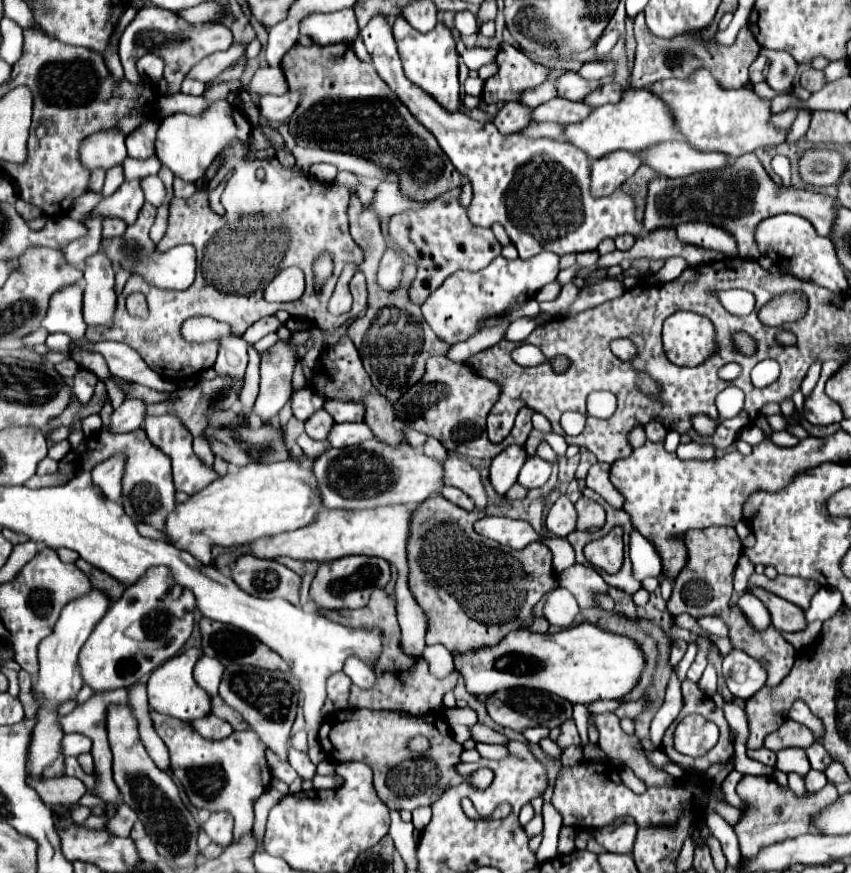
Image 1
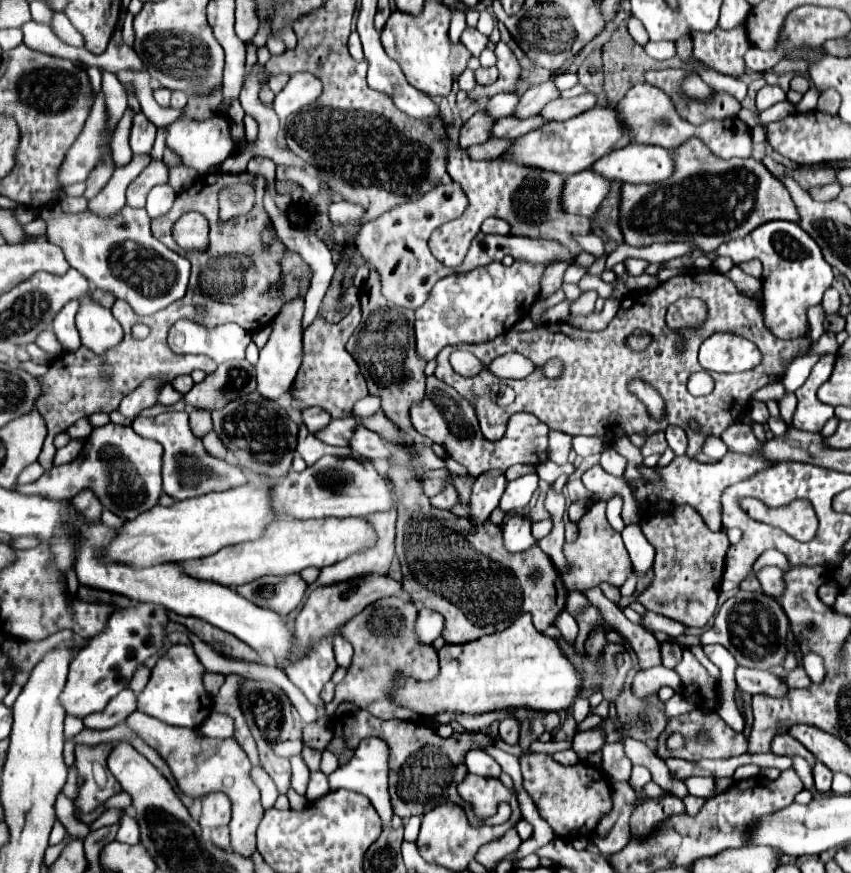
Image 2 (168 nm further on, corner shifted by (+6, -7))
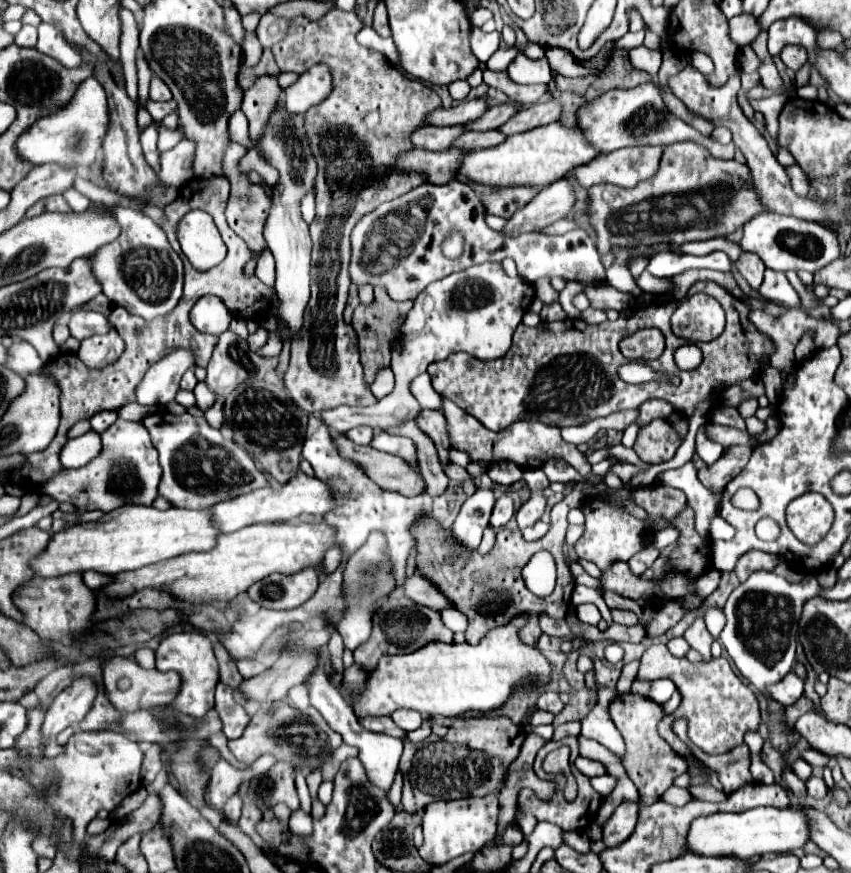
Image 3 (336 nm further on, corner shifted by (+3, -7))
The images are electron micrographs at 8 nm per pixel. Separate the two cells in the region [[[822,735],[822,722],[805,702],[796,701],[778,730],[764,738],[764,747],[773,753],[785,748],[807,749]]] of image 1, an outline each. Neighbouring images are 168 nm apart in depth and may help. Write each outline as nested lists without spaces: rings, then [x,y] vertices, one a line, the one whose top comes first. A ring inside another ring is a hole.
[[[796,701],[790,708],[787,718],[794,720],[798,724],[804,724],[805,727],[813,732],[816,738],[822,735],[821,719],[817,719],[817,716],[813,715],[811,709],[809,709],[809,706],[806,706],[805,702]]]
[[[787,718],[778,730],[764,738],[764,747],[773,753],[791,747],[807,749],[816,742],[816,739],[813,732],[804,724],[798,724]]]

